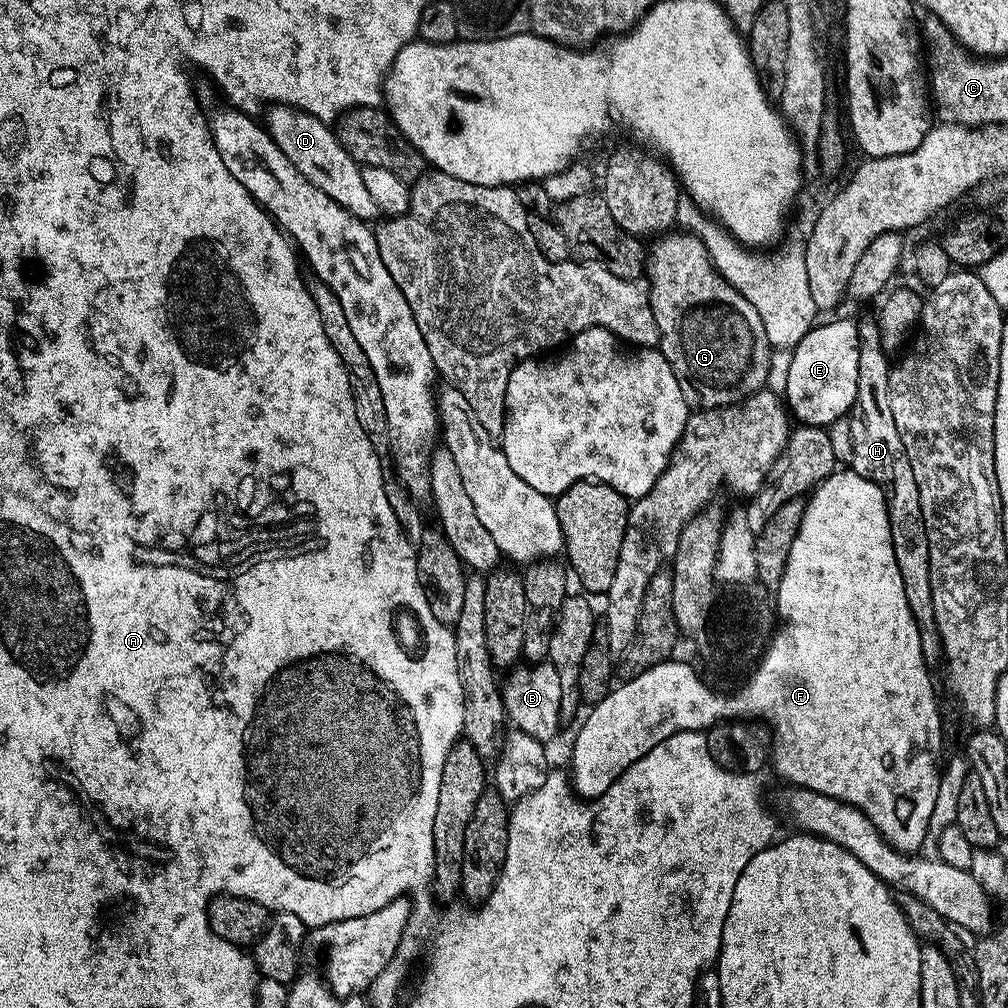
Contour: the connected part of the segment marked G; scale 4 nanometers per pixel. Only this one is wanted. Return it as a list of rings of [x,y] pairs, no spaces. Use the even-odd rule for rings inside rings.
[[[672,230],[653,239],[646,256],[646,280],[650,285],[654,322],[658,322],[658,351],[670,362],[670,370],[678,378],[678,386],[682,386],[682,398],[686,398],[689,409],[726,408],[765,387],[774,348],[768,343],[762,318],[743,294],[720,276],[699,237],[689,231]]]

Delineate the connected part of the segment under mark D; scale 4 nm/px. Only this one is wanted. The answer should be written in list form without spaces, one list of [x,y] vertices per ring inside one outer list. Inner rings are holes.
[[[273,104],[267,111],[264,122],[272,140],[311,185],[362,221],[373,221],[371,219],[379,215],[373,198],[363,185],[361,166],[343,148],[327,121],[288,104]]]

